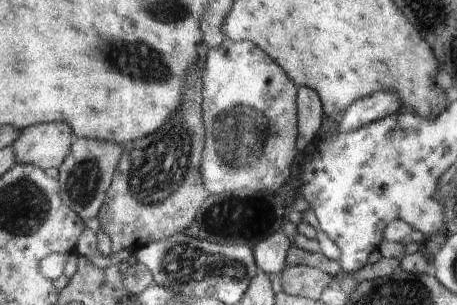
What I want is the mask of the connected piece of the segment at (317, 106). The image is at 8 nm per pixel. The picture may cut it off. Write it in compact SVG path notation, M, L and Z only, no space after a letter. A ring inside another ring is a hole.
M298 86L297 107L299 135L295 146L301 152L317 137L325 115L322 115L322 103L318 99L318 93L308 87Z

